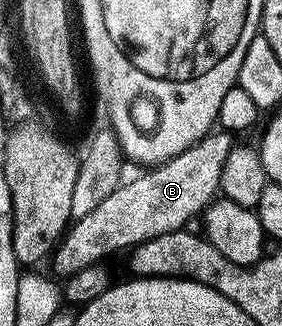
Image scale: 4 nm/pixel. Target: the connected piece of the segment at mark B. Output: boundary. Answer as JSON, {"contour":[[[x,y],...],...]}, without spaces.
{"contour":[[[210,132],[179,156],[168,158],[148,172],[141,172],[130,182],[122,181],[98,207],[72,223],[52,255],[54,272],[68,276],[88,266],[104,263],[109,260],[105,258],[120,250],[128,251],[167,232],[186,229],[189,221],[209,201],[213,202],[218,197],[223,164],[231,145],[229,138],[225,132]]]}

